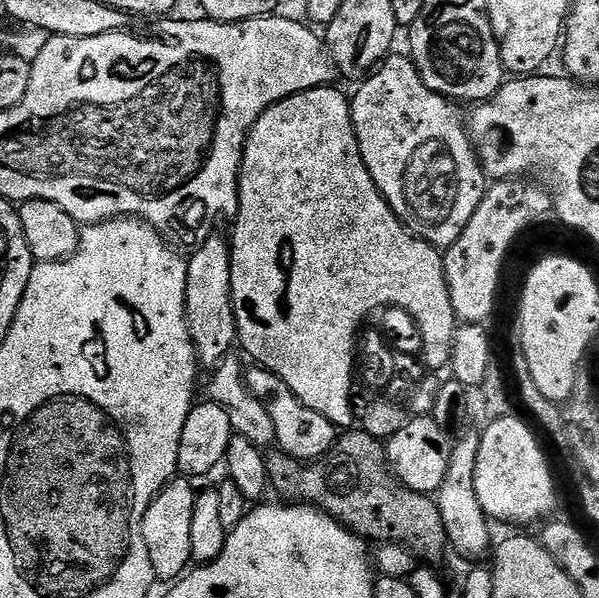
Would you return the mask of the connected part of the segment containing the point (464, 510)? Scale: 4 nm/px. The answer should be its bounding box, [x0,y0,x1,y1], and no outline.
[437,428,492,557]

